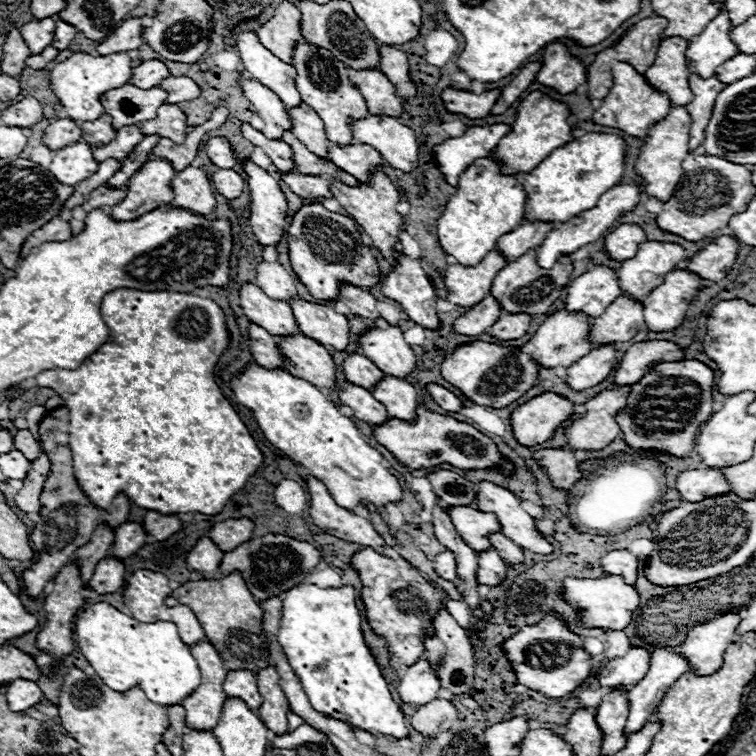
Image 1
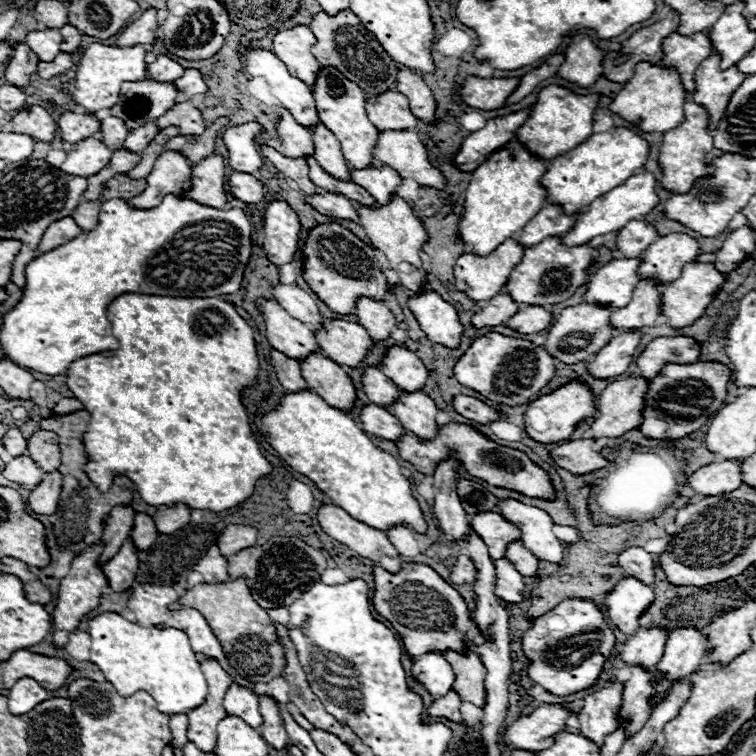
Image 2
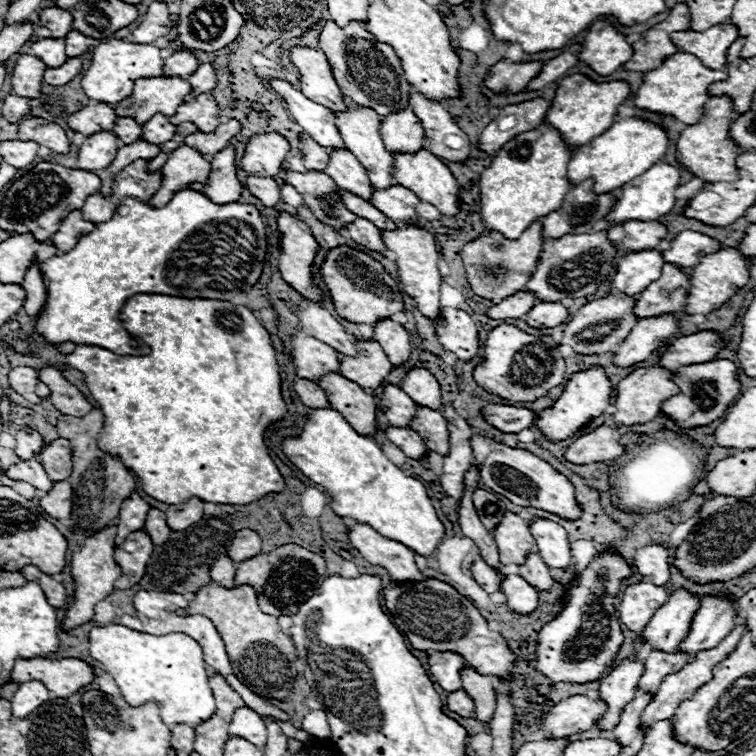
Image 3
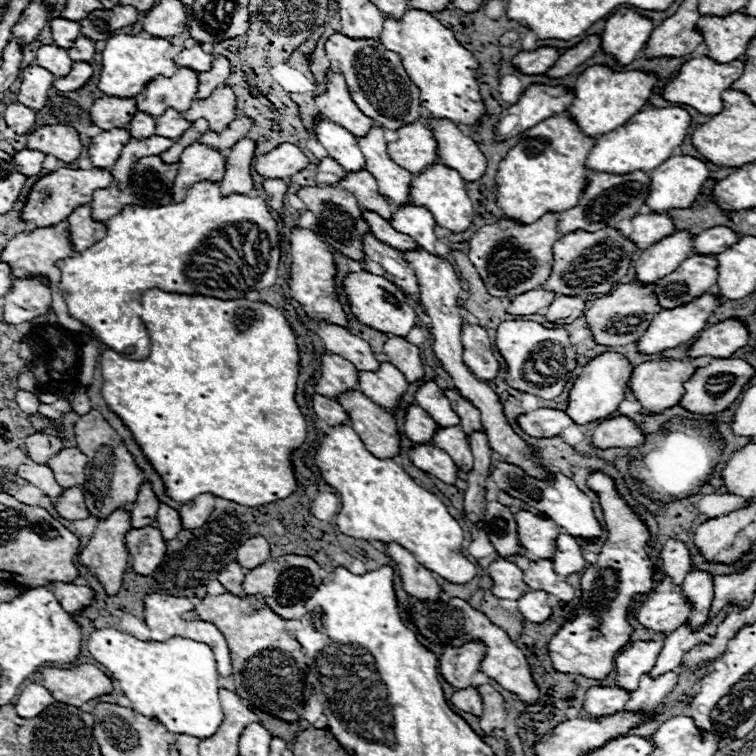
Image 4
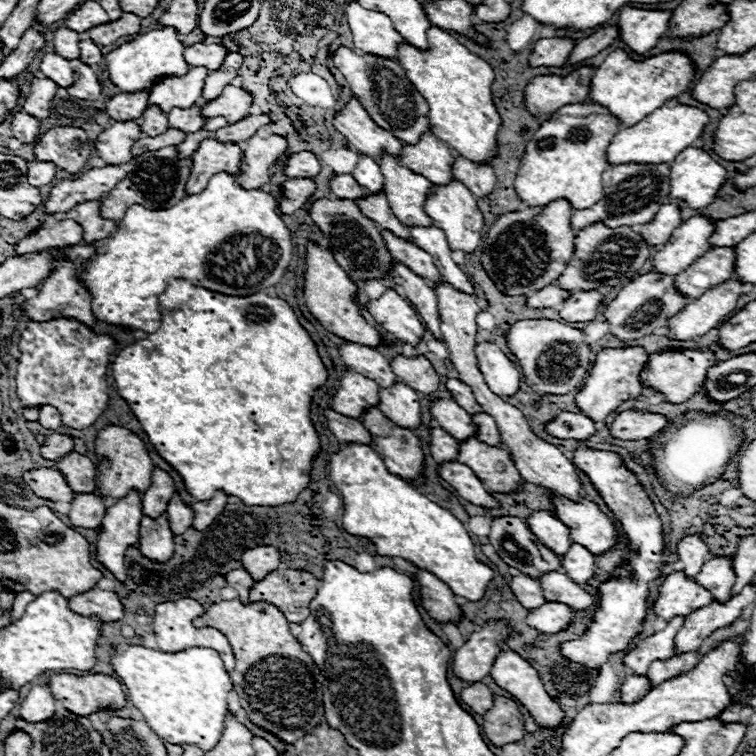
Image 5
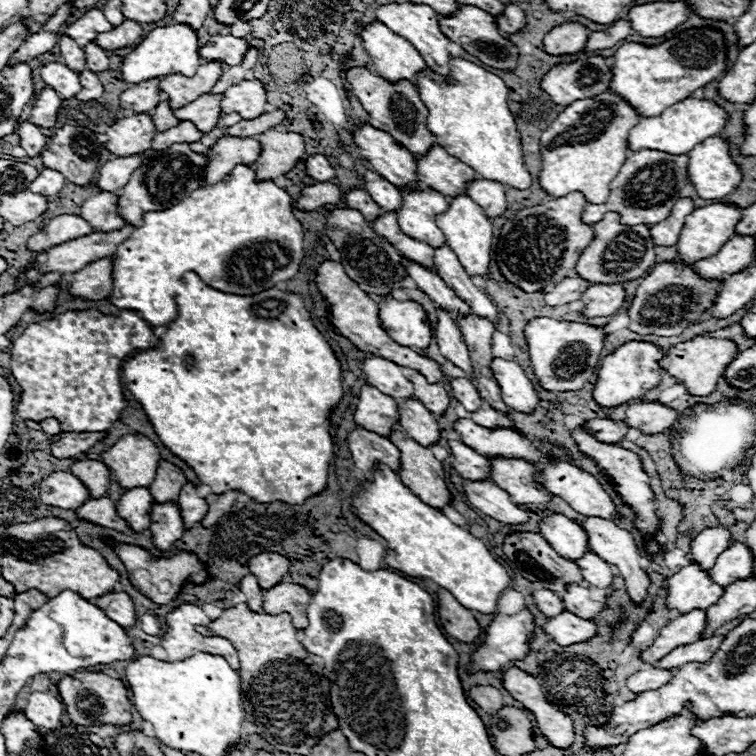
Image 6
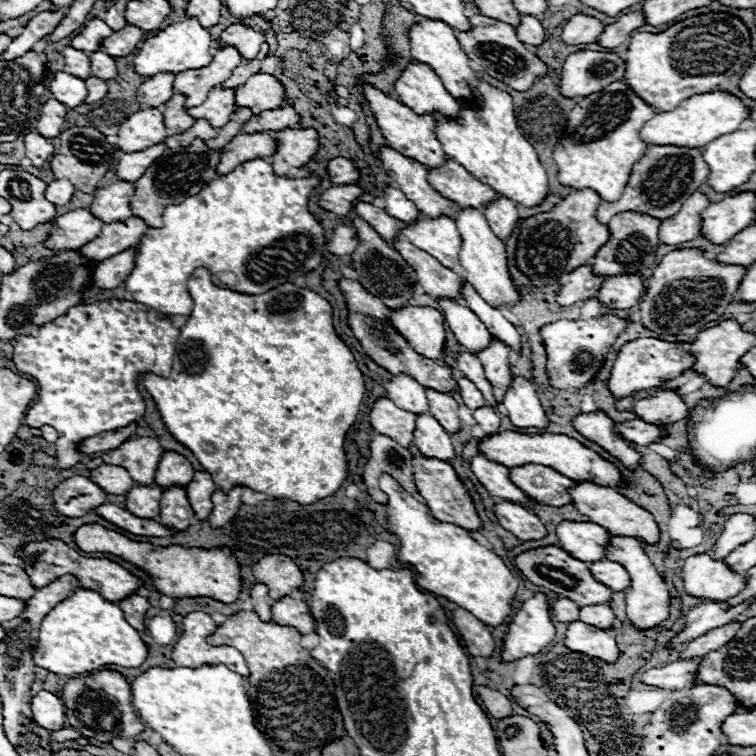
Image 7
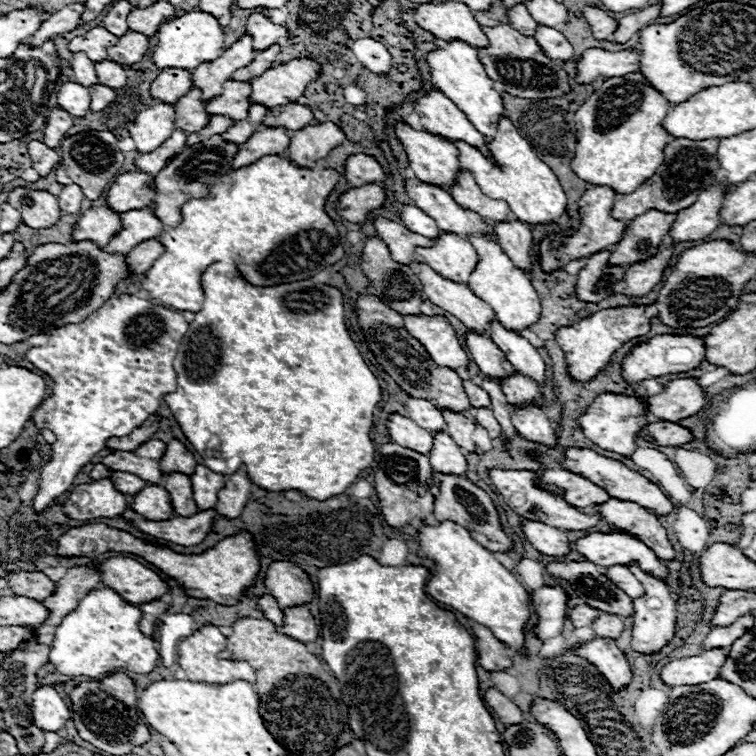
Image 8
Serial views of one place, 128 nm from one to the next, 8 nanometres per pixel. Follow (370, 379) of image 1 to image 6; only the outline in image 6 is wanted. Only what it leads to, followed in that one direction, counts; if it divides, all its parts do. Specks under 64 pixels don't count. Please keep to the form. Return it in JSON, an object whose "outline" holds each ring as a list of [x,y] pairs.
{"outline":[[[448,440],[448,446],[452,450],[452,468],[470,480],[480,480],[480,478],[488,478],[490,472],[490,464],[484,456],[480,456],[476,450],[468,448],[462,442],[456,440]]]}

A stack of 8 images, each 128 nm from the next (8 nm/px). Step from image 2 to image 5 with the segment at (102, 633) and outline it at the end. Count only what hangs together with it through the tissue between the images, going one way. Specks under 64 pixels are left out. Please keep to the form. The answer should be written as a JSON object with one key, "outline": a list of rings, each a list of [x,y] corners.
{"outline":[[[128,644],[122,652],[116,646],[110,650],[110,666],[126,684],[128,700],[142,712],[146,724],[158,736],[174,744],[196,744],[204,752],[218,744],[232,680],[216,650],[194,646],[182,652],[160,652],[134,644]]]}

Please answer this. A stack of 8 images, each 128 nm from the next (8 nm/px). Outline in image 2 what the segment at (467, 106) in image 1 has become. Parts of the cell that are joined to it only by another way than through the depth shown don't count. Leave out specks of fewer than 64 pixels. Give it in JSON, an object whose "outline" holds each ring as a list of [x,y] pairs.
{"outline":[[[470,76],[460,86],[460,100],[478,110],[502,108],[506,98],[516,90],[520,78],[476,78]]]}

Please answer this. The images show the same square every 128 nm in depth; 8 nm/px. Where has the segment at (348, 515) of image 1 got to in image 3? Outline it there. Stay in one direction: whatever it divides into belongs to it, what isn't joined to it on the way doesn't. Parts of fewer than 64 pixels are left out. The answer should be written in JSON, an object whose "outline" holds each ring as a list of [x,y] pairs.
{"outline":[[[356,522],[348,528],[350,528],[348,538],[350,538],[352,546],[370,564],[386,568],[388,574],[392,576],[392,580],[408,582],[408,580],[422,580],[424,578],[424,574],[414,564],[412,552],[402,542],[384,538],[374,528],[370,528],[362,522]]]}

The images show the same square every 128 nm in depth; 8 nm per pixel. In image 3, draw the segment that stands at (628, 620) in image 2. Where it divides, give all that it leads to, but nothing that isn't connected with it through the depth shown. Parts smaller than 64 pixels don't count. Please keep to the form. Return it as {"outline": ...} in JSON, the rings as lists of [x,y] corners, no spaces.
{"outline":[[[650,580],[630,584],[626,586],[620,598],[620,606],[618,606],[620,624],[640,634],[646,622],[664,602],[666,602],[666,590],[662,586],[656,586]]]}

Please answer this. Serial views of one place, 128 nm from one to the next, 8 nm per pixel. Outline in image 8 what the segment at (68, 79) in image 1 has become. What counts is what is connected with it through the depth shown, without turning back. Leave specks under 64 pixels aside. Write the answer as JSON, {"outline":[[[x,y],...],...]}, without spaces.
{"outline":[[[188,12],[180,18],[174,18],[170,22],[164,22],[158,32],[158,44],[150,52],[152,62],[158,68],[182,68],[182,70],[194,70],[202,62],[216,60],[224,52],[224,32],[222,26],[206,12]]]}

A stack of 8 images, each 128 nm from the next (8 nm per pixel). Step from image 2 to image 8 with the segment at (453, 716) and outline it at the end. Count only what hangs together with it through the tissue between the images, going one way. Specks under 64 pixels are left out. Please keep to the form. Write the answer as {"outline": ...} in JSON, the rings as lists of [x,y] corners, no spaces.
{"outline":[[[488,688],[488,690],[484,690],[482,698],[484,698],[486,706],[492,710],[492,714],[500,722],[504,722],[504,724],[518,724],[518,722],[522,722],[522,710],[510,698],[506,698],[502,692],[498,692],[494,688]]]}

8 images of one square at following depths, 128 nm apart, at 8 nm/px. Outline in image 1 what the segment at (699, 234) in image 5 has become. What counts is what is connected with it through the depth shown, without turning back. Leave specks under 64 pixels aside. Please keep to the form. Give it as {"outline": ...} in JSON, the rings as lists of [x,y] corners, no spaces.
{"outline":[[[594,266],[568,284],[564,310],[598,318],[618,296],[622,296],[622,292],[618,288],[616,272],[606,266]]]}

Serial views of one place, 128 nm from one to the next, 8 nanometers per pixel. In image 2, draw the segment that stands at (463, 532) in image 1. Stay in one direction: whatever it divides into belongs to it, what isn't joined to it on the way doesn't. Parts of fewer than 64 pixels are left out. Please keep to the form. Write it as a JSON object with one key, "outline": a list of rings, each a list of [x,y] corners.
{"outline":[[[480,512],[470,516],[470,526],[474,532],[478,532],[478,536],[482,536],[482,540],[486,540],[492,560],[504,558],[506,544],[512,540],[520,540],[520,530],[496,512]]]}

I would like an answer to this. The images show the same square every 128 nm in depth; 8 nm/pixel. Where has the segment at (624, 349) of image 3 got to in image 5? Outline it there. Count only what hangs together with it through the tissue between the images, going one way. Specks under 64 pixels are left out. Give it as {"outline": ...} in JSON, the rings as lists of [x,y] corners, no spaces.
{"outline":[[[730,278],[716,288],[710,288],[706,294],[686,304],[686,308],[682,308],[678,316],[672,316],[666,336],[674,340],[692,340],[712,328],[718,328],[718,324],[730,312],[734,312],[742,292],[744,284],[736,278]]]}

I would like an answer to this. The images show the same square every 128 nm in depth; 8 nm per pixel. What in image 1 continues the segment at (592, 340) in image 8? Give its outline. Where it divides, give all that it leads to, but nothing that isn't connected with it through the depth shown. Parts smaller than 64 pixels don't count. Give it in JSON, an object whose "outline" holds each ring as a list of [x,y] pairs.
{"outline":[[[470,342],[458,346],[452,354],[440,364],[440,374],[446,382],[462,392],[462,398],[490,408],[504,408],[526,394],[536,380],[540,366],[534,360],[520,352],[520,348],[502,348],[488,342]]]}

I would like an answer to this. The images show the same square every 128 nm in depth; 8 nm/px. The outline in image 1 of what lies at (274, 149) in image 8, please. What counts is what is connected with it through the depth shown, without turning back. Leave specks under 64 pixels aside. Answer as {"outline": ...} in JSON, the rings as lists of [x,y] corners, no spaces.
{"outline":[[[154,158],[148,160],[138,172],[132,174],[126,198],[110,208],[114,220],[134,220],[146,212],[160,208],[172,200],[172,188],[168,186],[174,178],[170,162]]]}

